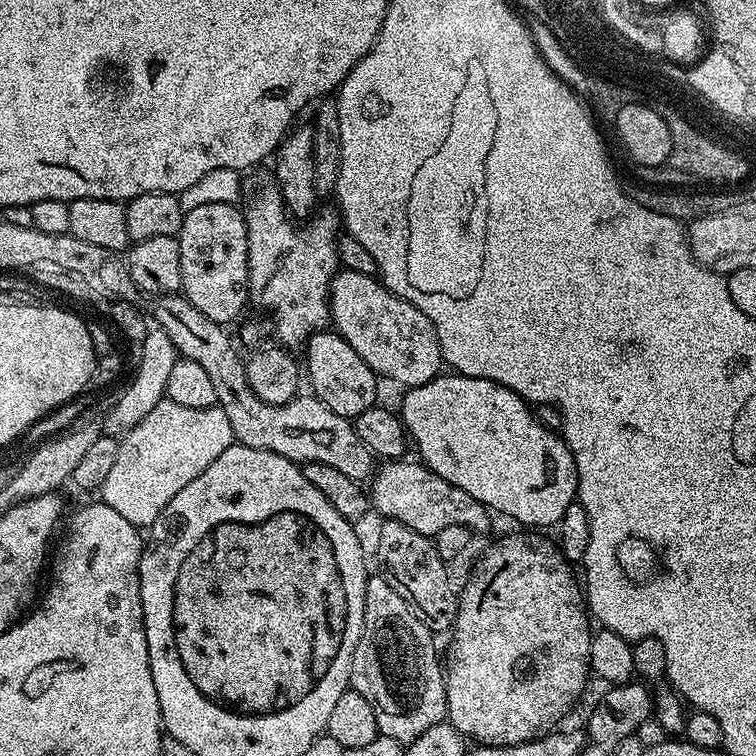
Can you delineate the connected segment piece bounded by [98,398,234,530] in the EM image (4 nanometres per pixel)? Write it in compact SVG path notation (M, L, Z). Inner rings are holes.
M167 398L158 402L138 426L134 426L128 432L125 432L120 445L118 446L118 458L114 461L114 467L110 469L110 475L106 482L98 489L99 499L110 510L118 510L126 522L130 522L137 530L151 529L152 523L170 506L170 498L178 494L178 490L183 490L185 486L190 486L222 450L226 450L233 443L230 422L226 414L220 407L214 408L191 408L190 406L178 406L178 402Z

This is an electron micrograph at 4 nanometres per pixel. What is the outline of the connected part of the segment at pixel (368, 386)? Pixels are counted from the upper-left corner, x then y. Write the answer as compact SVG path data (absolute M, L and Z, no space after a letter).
M335 330L317 332L307 341L304 350L302 360L306 365L307 387L309 384L312 387L309 388L311 395L317 396L323 404L330 406L334 414L355 421L356 416L362 414L362 410L377 407L376 395L379 394L380 388L376 385L378 383L376 372L370 370L370 366L366 366L362 358L358 358L354 346L343 340L339 332Z

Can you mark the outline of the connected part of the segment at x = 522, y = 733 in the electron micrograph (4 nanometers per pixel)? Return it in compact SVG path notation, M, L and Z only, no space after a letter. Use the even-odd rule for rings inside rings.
M520 530L517 536L504 536L497 544L492 544L484 552L484 557L476 564L472 577L458 592L456 606L456 622L450 629L452 645L446 656L446 683L448 686L447 723L457 728L469 741L480 746L514 746L525 744L547 736L557 727L556 724L572 708L572 703L578 700L578 694L585 691L590 680L590 644L593 629L588 628L588 612L584 609L584 596L580 593L580 584L572 573L573 565L564 559L563 552L555 543L547 540L547 535L533 534L528 530Z

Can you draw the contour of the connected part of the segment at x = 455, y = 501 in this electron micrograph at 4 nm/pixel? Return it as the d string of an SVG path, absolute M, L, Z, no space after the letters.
M401 458L381 463L371 477L370 504L375 511L377 508L381 512L381 517L402 522L410 526L410 530L418 530L418 534L433 538L438 530L443 530L446 526L466 526L474 534L480 534L491 526L493 517L490 510L482 502L478 502L478 498L470 498L470 494L466 494L466 490L458 486L450 486L446 478L438 478L438 474L425 468L423 464L407 464L406 461L407 459Z

